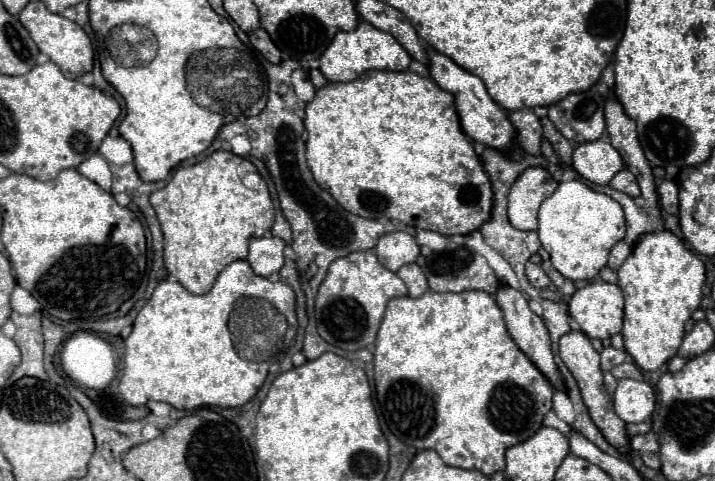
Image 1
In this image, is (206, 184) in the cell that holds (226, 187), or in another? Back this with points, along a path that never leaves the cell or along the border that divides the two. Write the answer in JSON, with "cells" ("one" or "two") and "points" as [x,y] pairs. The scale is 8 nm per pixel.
{"cells":"one","points":[[209,180]]}

